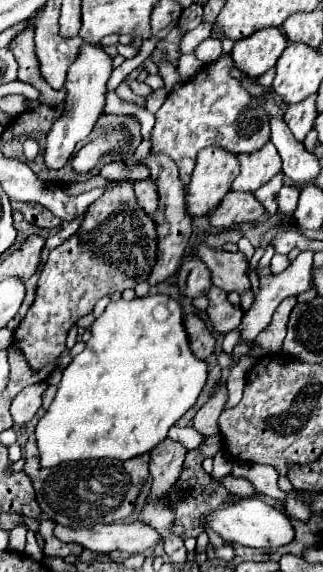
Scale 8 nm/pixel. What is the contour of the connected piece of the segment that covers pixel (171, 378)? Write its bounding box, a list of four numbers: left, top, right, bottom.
[35,294,207,468]

